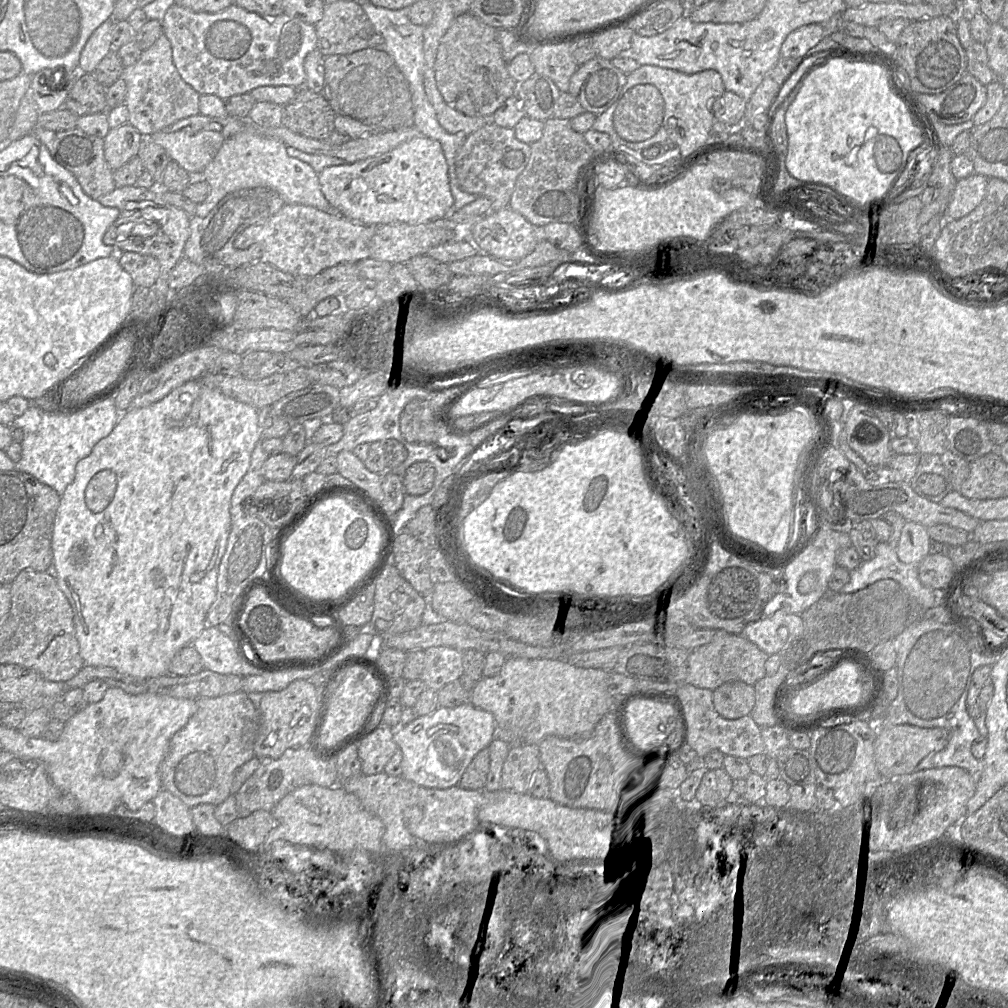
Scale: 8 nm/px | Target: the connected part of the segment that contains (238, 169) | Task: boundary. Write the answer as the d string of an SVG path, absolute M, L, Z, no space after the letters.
M247 126L227 138L213 160L203 169L209 194L196 206L195 215L205 217L227 194L255 187L265 187L276 191L285 204L312 206L328 214L337 213L322 195L317 173L312 167L288 156L286 145L279 140L260 134L256 127L261 126Z

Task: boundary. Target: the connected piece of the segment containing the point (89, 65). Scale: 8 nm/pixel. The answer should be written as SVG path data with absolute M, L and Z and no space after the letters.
M113 19L104 21L89 37L79 59L79 72L90 74L100 61L111 51Z

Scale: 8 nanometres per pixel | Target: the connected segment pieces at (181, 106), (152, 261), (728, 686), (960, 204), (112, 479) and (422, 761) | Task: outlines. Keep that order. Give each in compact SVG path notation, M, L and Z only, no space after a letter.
M163 34L152 46L142 51L135 64L124 67L120 78L125 81L127 87L124 105L128 109L128 123L143 136L150 136L181 119L199 114L200 94L186 84L180 77L173 64L170 41Z
M118 251L117 259L138 287L149 289L160 274L160 263L153 256Z
M730 681L713 691L716 712L726 720L736 720L751 714L755 705L754 685Z
M976 173L958 180L945 211L945 220L960 219L972 212L984 199L988 181Z
M200 379L190 380L183 385L172 390L161 400L136 409L128 409L120 414L120 417L111 431L111 433L99 440L93 447L91 453L81 459L76 465L75 478L67 486L64 493L61 495L60 504L56 512L53 528L52 549L53 549L53 565L56 569L56 579L59 588L69 600L74 611L74 624L76 629L76 638L79 642L80 655L84 660L84 664L88 666L104 666L111 667L117 671L135 677L137 679L150 679L168 674L170 663L174 655L184 646L192 644L193 641L201 634L207 624L208 611L216 599L217 595L217 578L221 560L226 552L228 537L231 530L230 505L233 492L244 475L247 473L251 455L257 442L262 439L262 433L258 425L258 409L255 407L239 402L231 397L224 395L221 391L215 388L210 388L204 385Z
M471 702L454 708L438 707L434 712L418 716L404 727L394 731L394 741L402 752L402 777L418 786L446 789L457 786L474 756L488 748L496 738L496 720L492 713L474 706Z

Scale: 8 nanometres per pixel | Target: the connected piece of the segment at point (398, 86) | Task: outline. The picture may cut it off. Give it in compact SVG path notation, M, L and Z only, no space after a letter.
M375 48L324 59L321 92L336 115L349 116L368 125L373 132L393 132L413 127L414 109L408 83L391 56Z

